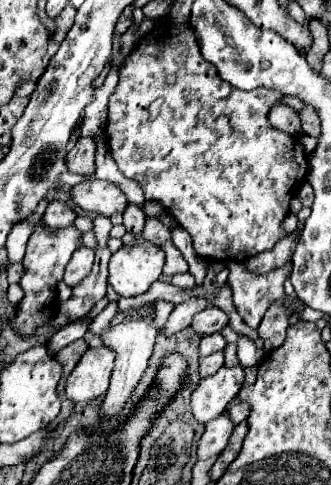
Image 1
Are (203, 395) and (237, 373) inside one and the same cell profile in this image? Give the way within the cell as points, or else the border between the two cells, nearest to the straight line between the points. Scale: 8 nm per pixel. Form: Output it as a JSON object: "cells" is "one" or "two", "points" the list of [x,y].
{"cells":"one","points":[[202,393],[222,390],[230,373]]}

